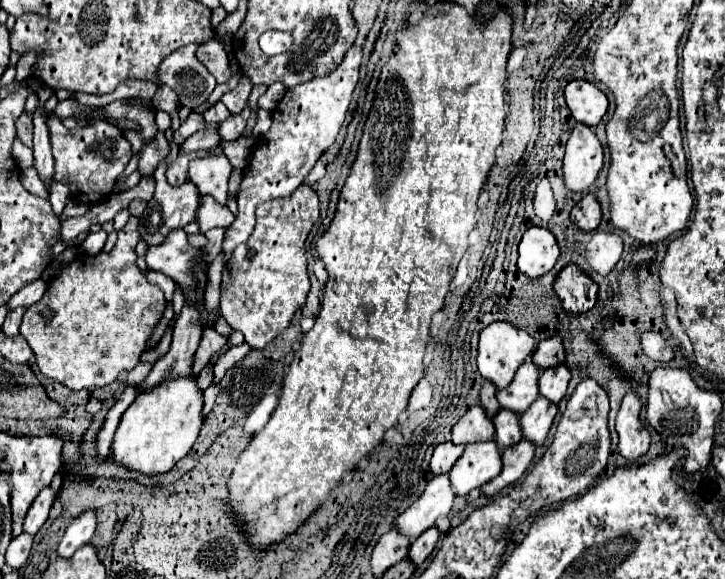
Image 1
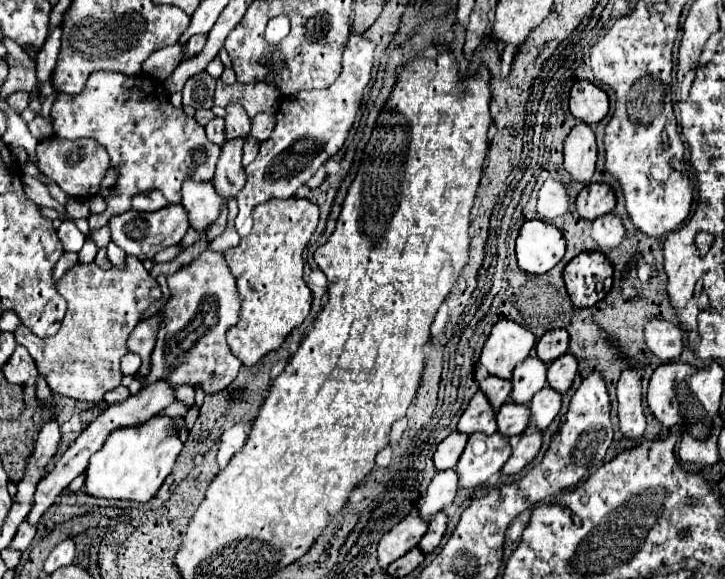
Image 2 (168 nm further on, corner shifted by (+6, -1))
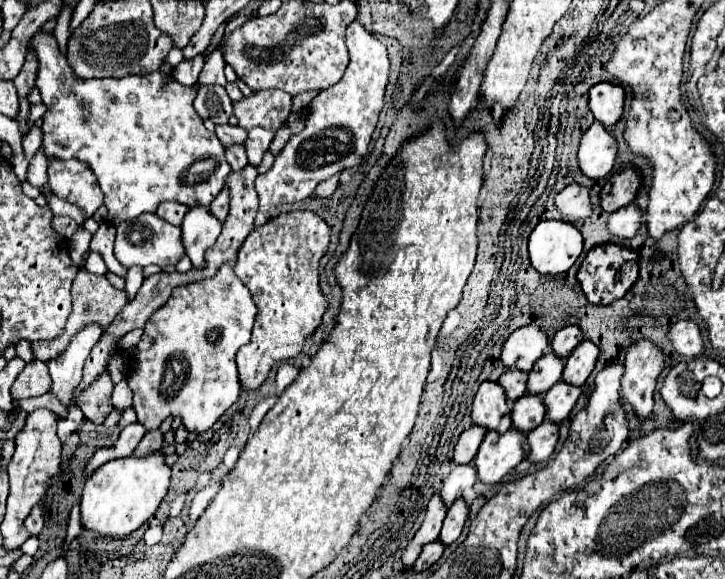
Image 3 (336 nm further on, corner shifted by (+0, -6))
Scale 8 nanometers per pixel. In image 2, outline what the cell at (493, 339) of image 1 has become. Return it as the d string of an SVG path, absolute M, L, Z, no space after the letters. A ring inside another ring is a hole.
M502 319L494 325L488 341L482 347L480 363L488 373L510 379L514 367L524 361L532 347L536 345L536 335L522 325Z

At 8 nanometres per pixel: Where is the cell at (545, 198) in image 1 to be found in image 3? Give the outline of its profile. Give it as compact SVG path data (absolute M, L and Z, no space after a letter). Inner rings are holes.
M570 184L564 190L560 190L554 198L554 208L560 214L562 220L574 222L590 216L590 196L588 188L580 184Z

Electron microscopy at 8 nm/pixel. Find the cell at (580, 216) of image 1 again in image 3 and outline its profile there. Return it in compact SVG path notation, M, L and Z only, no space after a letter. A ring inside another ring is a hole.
M628 166L612 174L600 190L600 208L608 214L620 210L622 206L630 204L636 198L638 188L640 188L640 176L636 174L634 168Z

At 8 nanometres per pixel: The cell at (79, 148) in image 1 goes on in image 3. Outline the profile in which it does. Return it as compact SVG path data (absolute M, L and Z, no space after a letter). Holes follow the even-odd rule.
M50 158L48 182L58 198L80 206L88 214L88 218L102 206L104 194L94 178L94 172L90 170L90 166L86 166L86 162L78 162L76 158Z

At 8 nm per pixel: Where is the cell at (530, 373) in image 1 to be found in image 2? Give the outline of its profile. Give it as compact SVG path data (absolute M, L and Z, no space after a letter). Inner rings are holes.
M534 353L528 357L528 361L522 361L512 375L514 389L510 393L510 399L528 405L530 399L546 385L546 369L548 365L540 361Z

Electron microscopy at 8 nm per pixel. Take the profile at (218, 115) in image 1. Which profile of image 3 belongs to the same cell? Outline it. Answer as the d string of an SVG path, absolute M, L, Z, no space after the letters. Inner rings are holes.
M232 144L232 146L228 146L228 148L226 148L226 160L228 160L228 164L232 166L232 170L242 170L242 168L248 164L244 146L242 146L242 144Z

